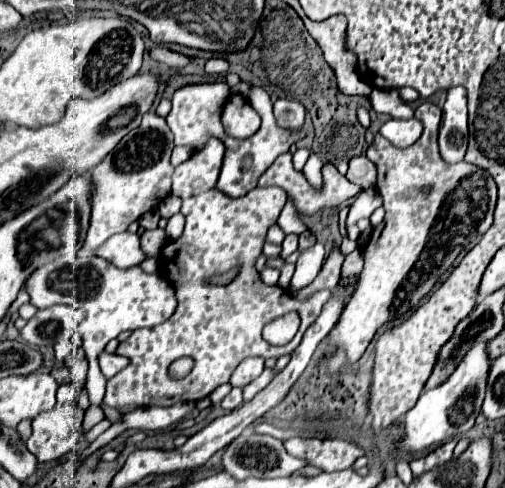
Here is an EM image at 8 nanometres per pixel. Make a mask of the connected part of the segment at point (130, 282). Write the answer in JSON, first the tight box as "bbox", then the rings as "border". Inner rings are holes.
{"bbox":[23,256,177,406],"border":[[[59,256],[41,268],[37,268],[23,284],[29,294],[29,302],[37,308],[49,308],[53,304],[83,304],[85,320],[81,322],[83,348],[89,358],[87,372],[87,390],[89,402],[99,406],[105,396],[107,378],[99,370],[99,354],[105,350],[105,344],[117,338],[123,330],[151,328],[165,322],[177,306],[175,290],[171,282],[159,274],[145,274],[139,266],[121,270],[107,262],[101,256],[75,256],[71,262],[65,262],[65,256]]]}

